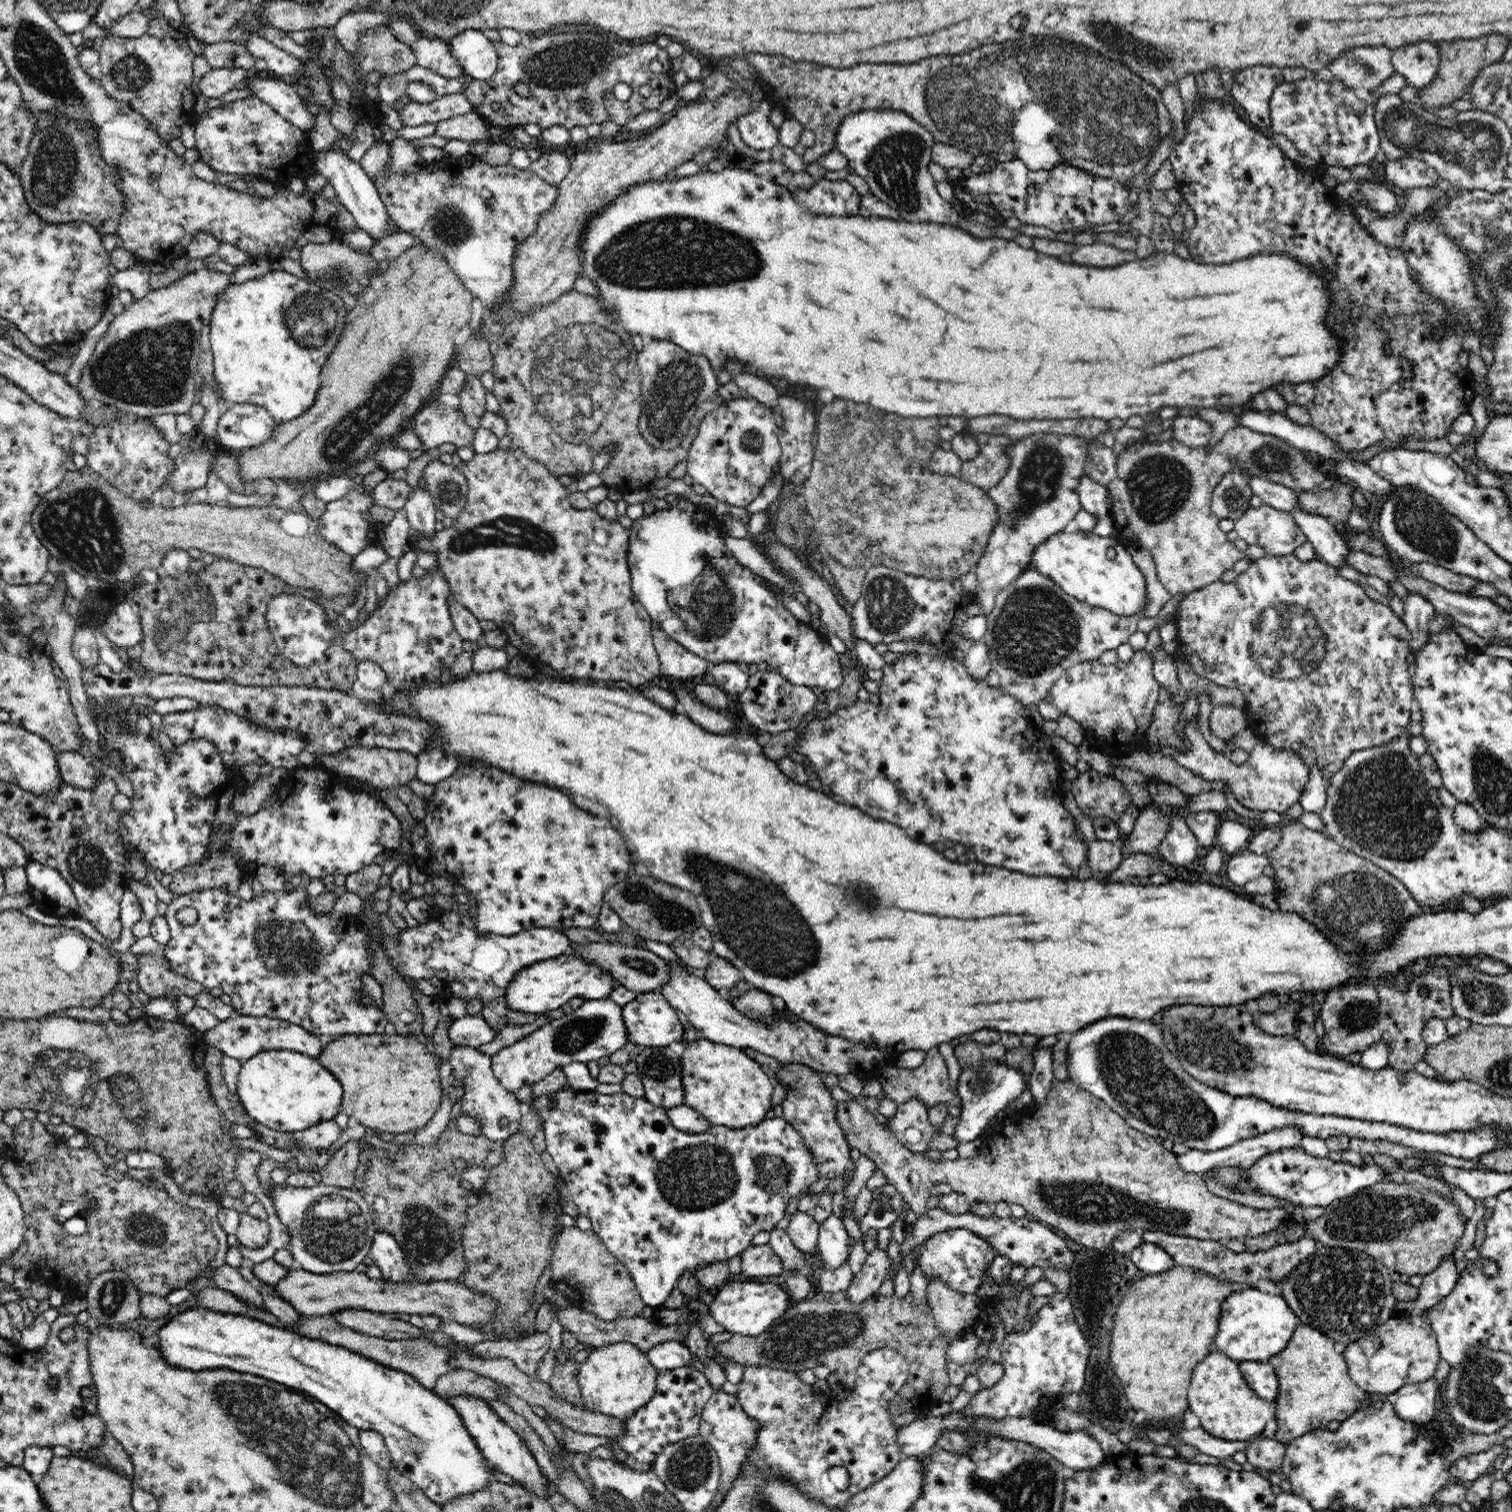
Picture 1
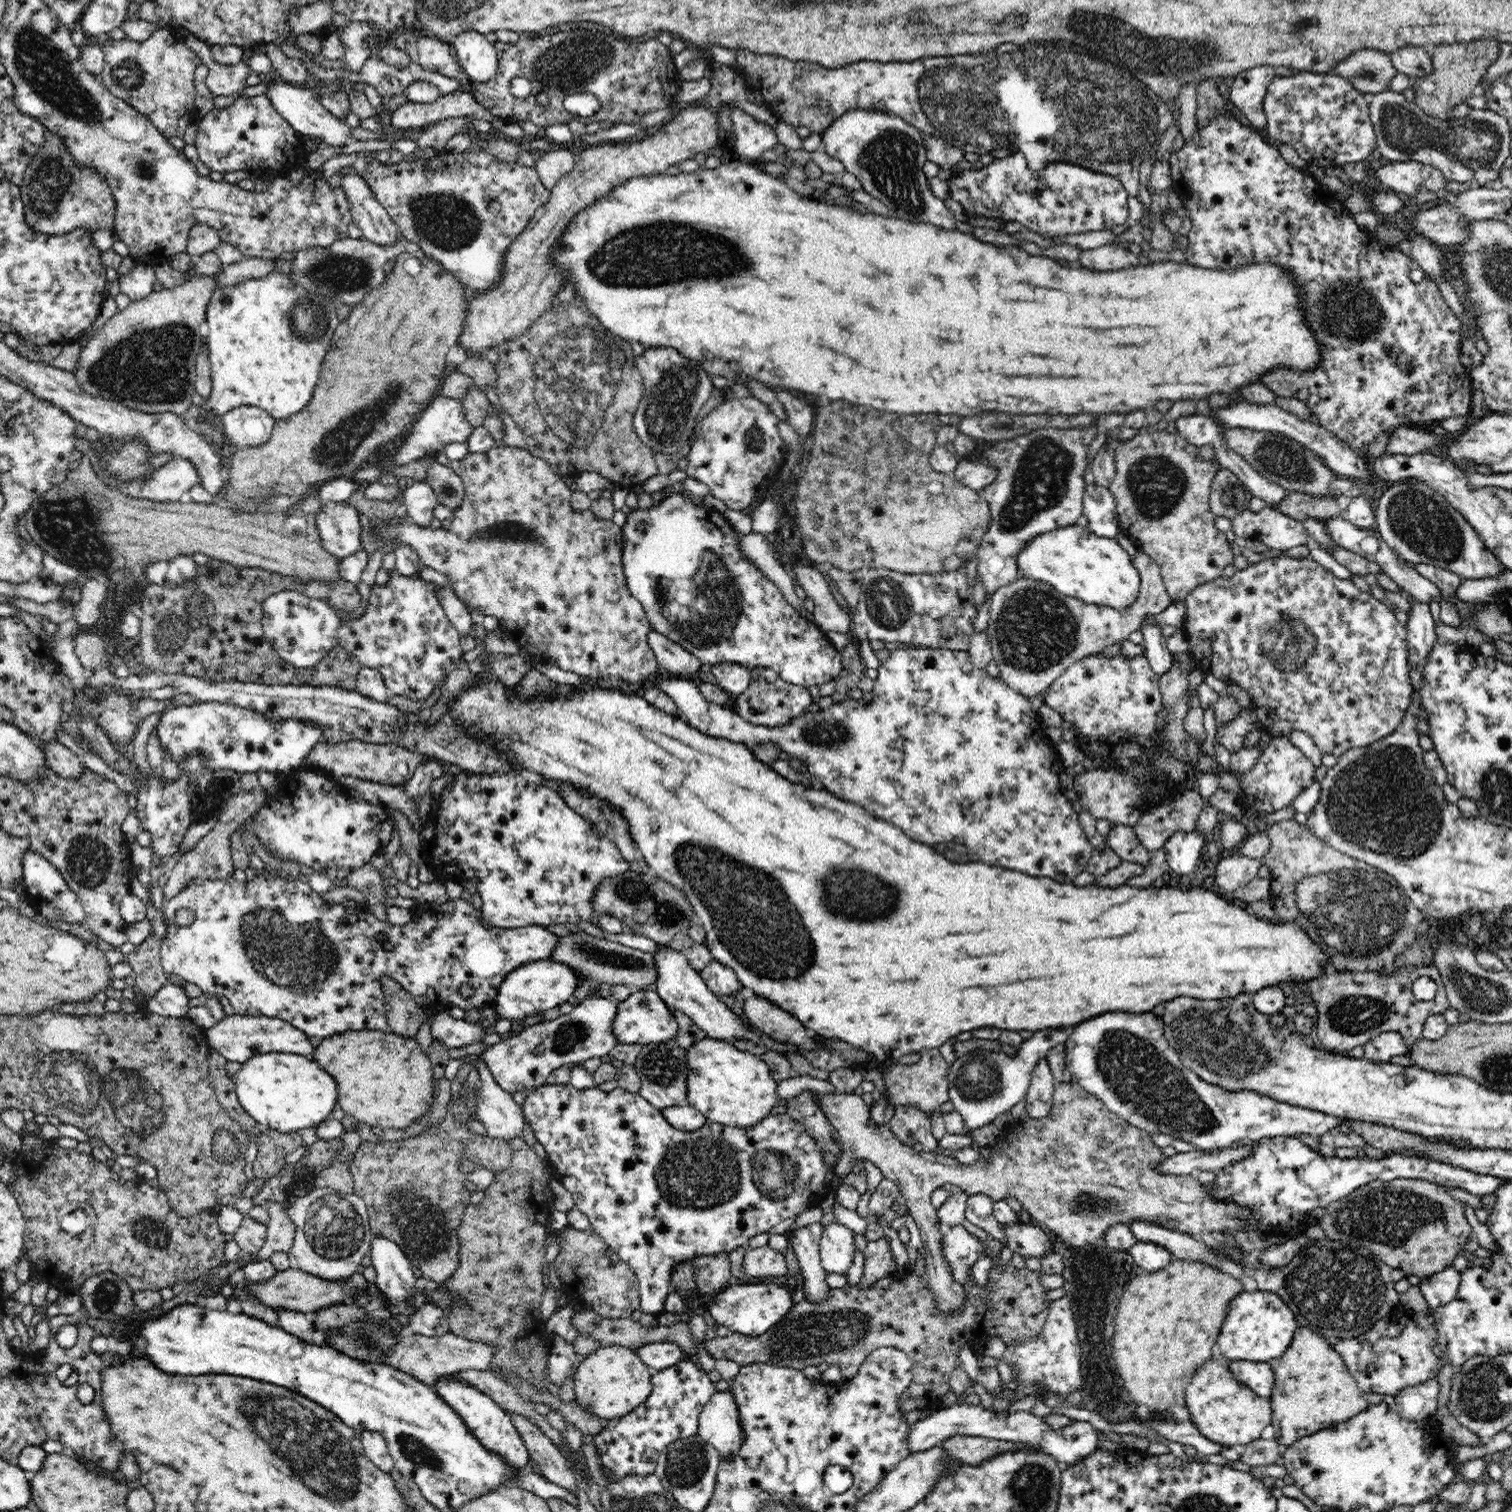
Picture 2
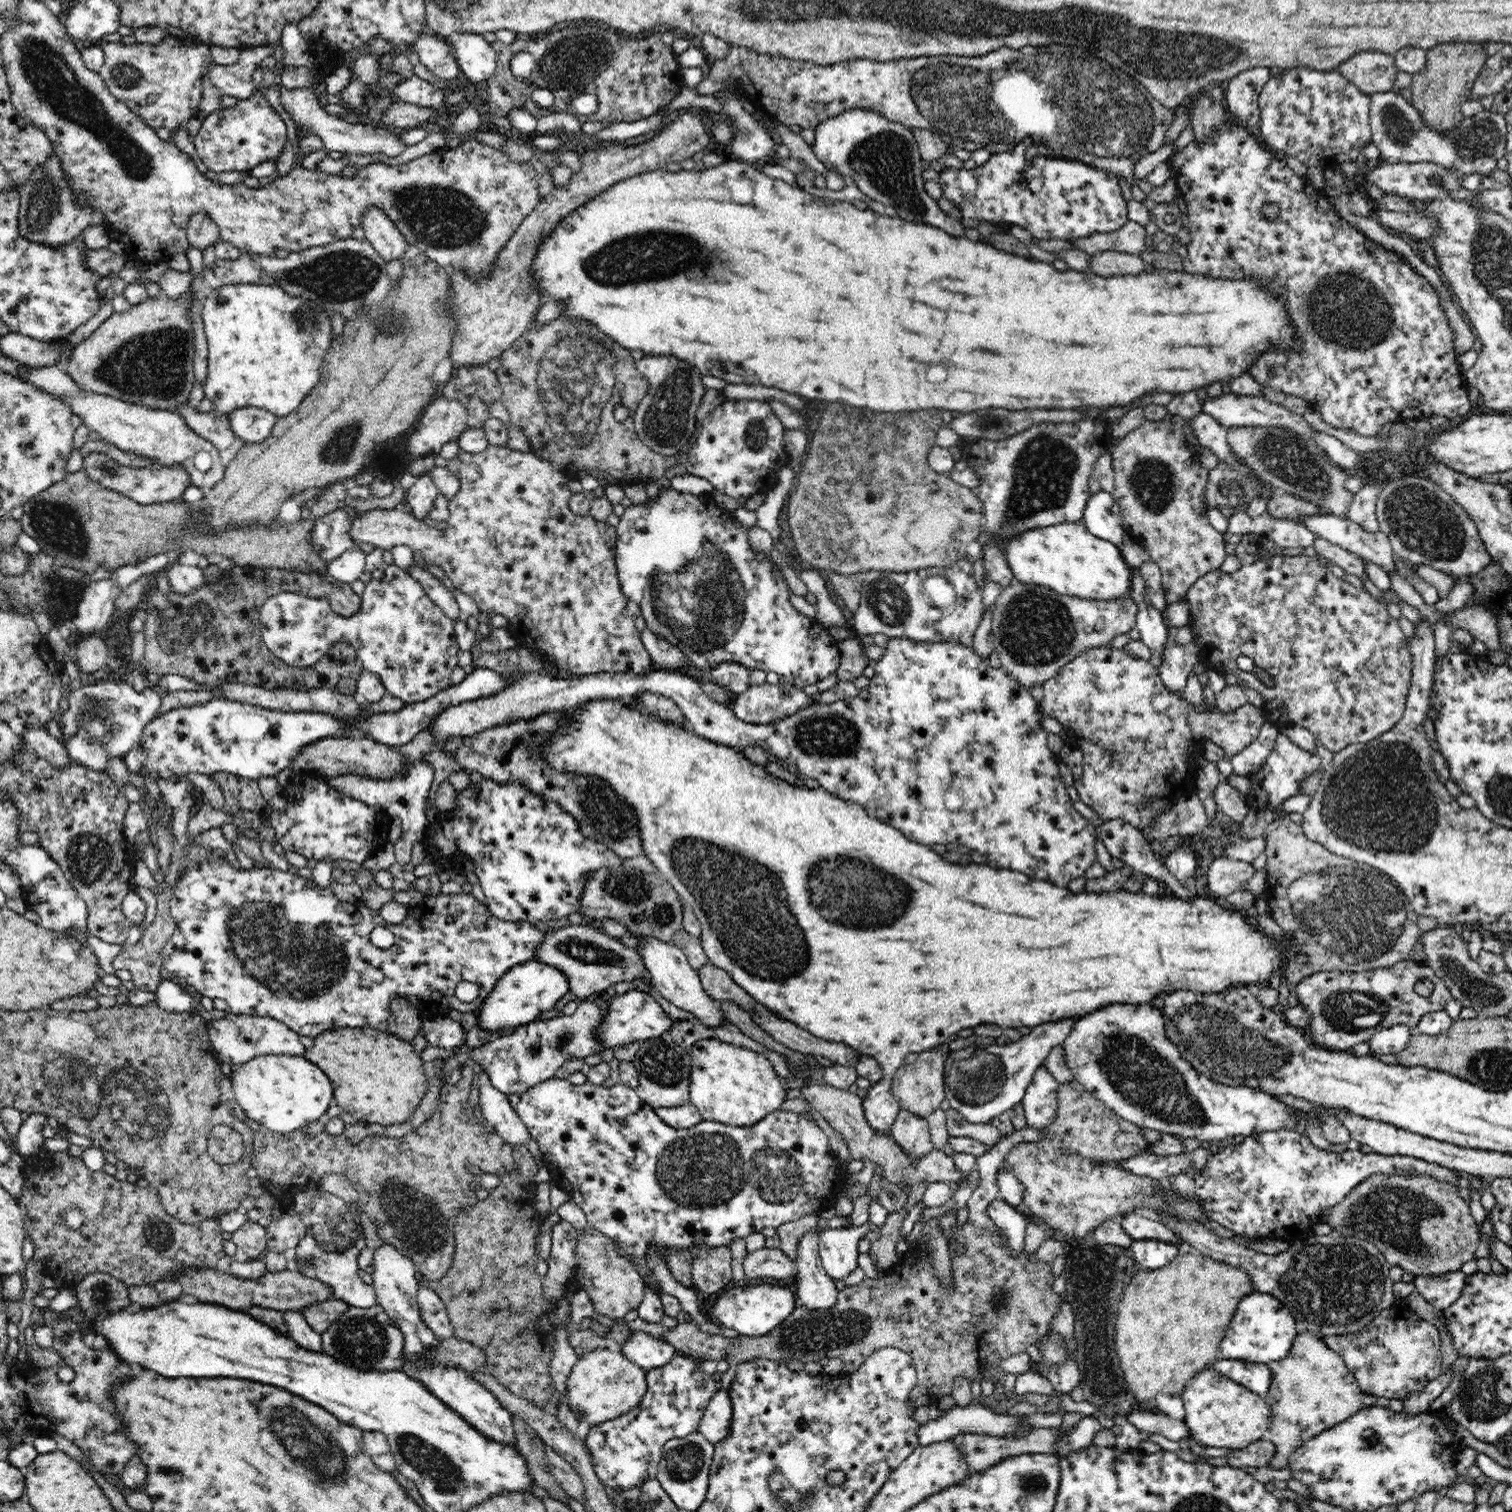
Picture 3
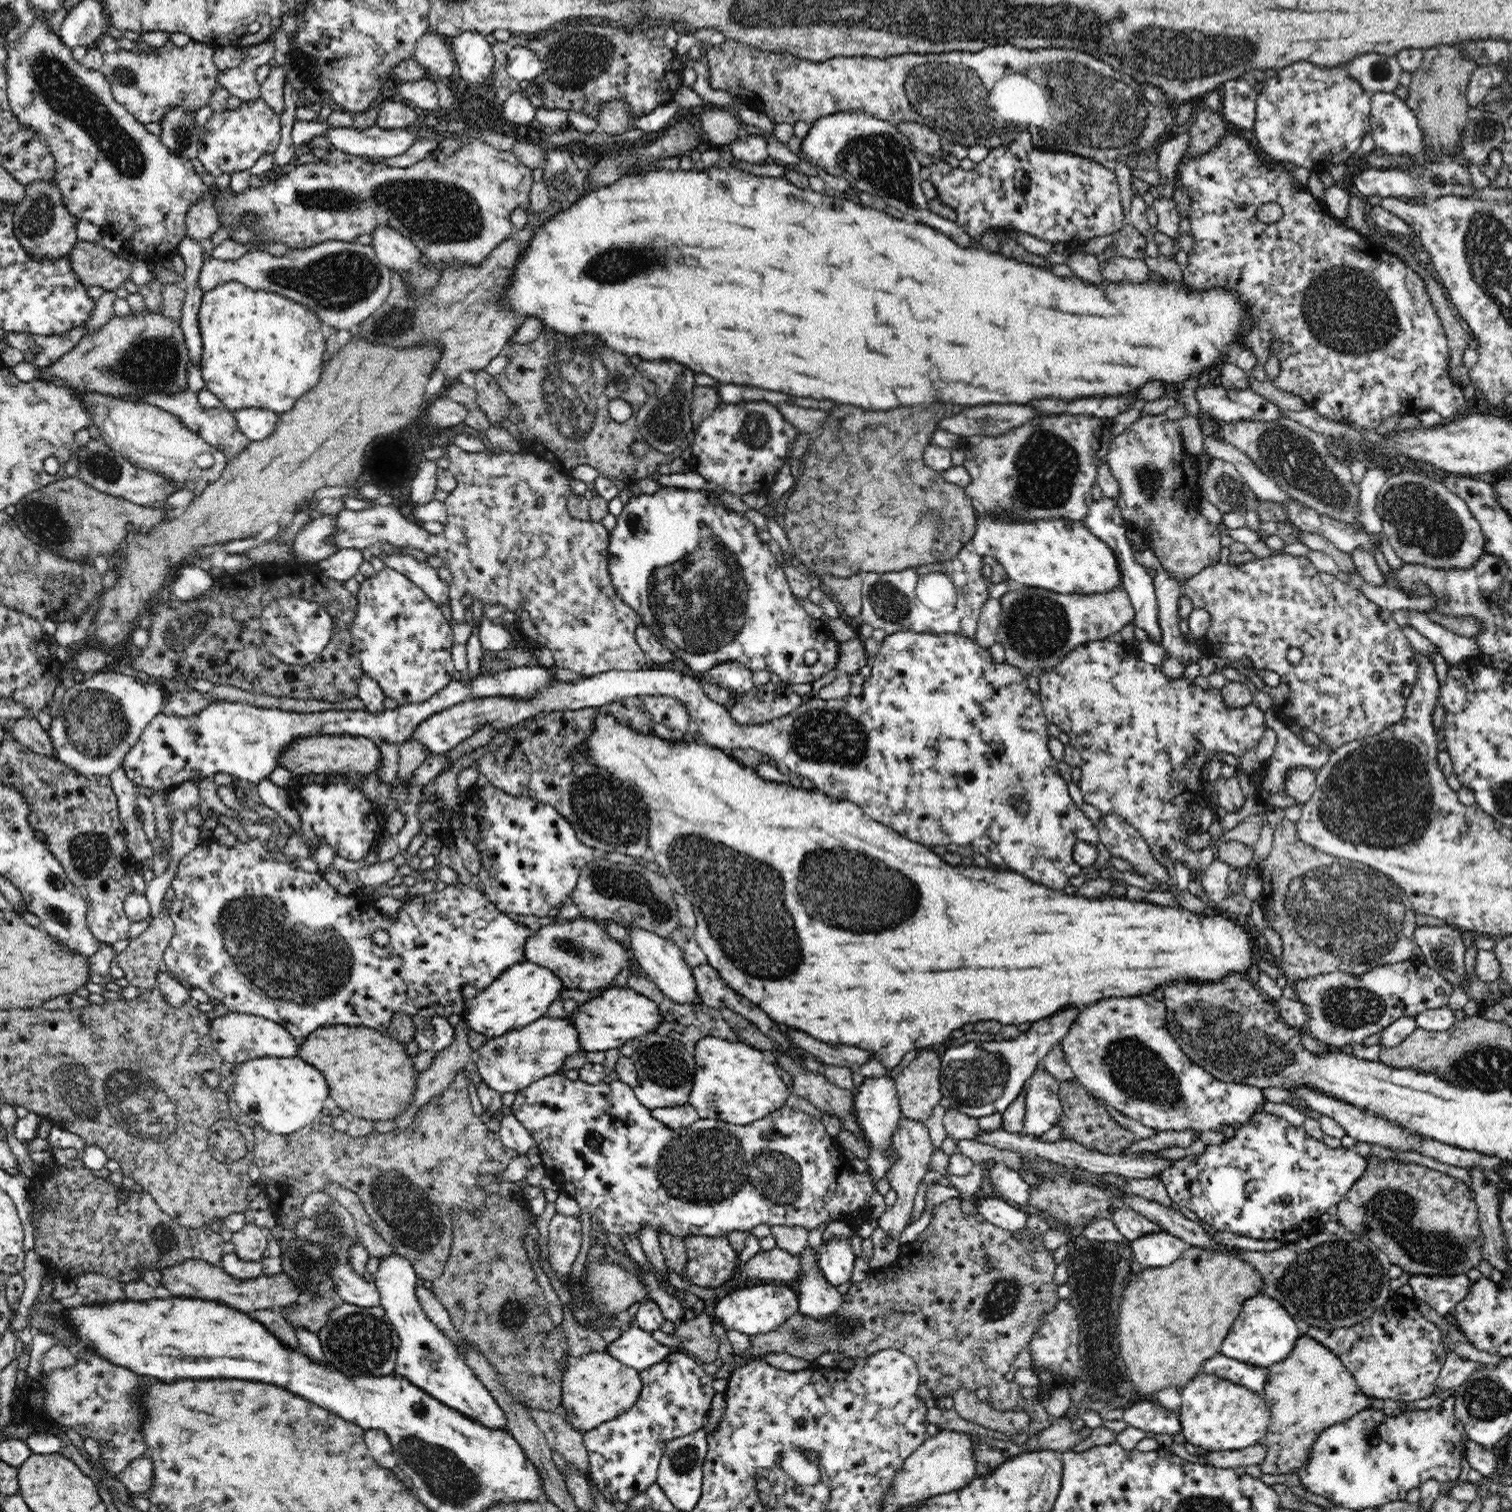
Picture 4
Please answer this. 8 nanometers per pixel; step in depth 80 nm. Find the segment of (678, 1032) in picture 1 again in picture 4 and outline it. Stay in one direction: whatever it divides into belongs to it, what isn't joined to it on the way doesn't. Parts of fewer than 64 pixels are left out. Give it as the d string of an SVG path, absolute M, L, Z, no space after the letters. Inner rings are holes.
M608 986L598 996L582 1005L578 1005L568 1020L573 1022L579 1034L582 1050L586 1052L606 1052L610 1048L620 1048L626 1041L636 1038L642 1033L655 1032L662 1022L662 1015L657 1002L646 995L632 990L630 987Z

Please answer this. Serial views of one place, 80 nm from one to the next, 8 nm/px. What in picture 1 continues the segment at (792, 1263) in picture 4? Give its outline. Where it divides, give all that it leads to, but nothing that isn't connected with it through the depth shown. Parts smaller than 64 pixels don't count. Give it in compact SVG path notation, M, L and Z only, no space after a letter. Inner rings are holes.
M751 1245L741 1254L741 1272L748 1277L778 1276L785 1273L782 1259L765 1245Z

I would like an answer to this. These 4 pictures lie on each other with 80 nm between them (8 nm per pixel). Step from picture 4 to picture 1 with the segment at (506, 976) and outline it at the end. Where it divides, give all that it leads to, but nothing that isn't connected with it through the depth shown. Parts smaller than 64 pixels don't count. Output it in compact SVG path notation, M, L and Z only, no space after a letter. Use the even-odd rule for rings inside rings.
M570 953L535 962L519 970L513 981L510 981L503 997L506 999L508 1010L540 1015L564 1006L570 998L605 999L616 986L618 984L609 972L603 972L593 962L582 960Z

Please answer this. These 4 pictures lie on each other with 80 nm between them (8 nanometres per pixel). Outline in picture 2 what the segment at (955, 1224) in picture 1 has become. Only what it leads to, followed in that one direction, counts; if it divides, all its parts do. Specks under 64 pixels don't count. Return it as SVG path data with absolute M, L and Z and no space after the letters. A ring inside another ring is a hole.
M1018 1222L1018 1224L1000 1224L1006 1233L1007 1246L1022 1257L1035 1256L1039 1260L1050 1251L1057 1251L1056 1243L1051 1241L1041 1227Z

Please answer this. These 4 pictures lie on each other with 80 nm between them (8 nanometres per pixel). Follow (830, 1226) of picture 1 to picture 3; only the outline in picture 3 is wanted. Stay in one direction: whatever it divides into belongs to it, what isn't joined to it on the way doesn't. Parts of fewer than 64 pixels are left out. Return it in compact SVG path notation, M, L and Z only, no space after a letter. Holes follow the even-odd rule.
M870 1224L848 1228L826 1228L819 1236L821 1265L833 1280L844 1280L858 1266L858 1242L866 1238Z

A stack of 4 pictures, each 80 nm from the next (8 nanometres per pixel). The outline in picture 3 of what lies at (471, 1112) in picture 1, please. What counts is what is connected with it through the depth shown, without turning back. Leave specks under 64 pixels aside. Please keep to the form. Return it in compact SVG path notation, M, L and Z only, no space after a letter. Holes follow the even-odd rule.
M484 1072L478 1076L477 1085L480 1089L479 1106L484 1125L493 1127L495 1134L508 1145L513 1147L528 1145L531 1135L516 1110L510 1105L508 1095L494 1088L489 1076Z

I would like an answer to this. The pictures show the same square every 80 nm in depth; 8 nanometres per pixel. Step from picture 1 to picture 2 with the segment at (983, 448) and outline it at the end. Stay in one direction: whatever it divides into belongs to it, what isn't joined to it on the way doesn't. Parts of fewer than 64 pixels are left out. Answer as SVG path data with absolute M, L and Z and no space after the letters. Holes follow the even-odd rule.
M961 458L953 474L955 475L955 479L964 484L964 486L979 491L991 482L994 482L998 471L1000 470L997 470L995 466L989 466L985 458L979 461L970 461L967 458Z

